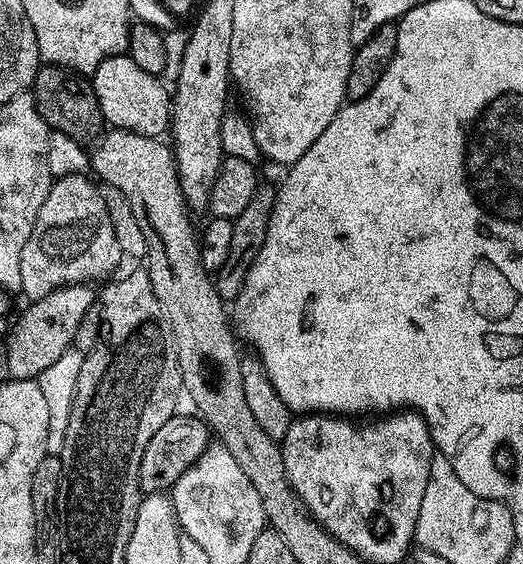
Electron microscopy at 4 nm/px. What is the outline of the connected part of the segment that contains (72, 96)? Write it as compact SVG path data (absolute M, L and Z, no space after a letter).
M43 64L29 91L35 99L37 114L41 114L51 132L69 134L69 138L80 142L94 142L104 131L105 121L101 106L86 75L73 72L70 68L59 68L55 64Z

